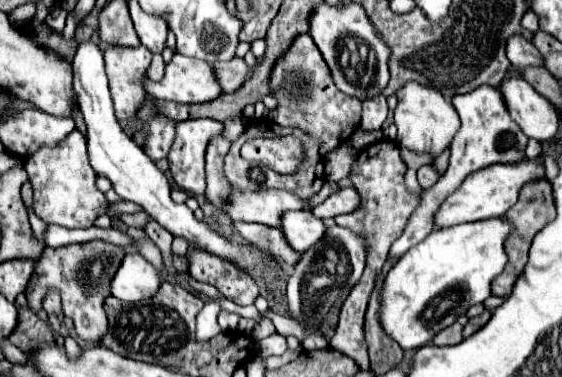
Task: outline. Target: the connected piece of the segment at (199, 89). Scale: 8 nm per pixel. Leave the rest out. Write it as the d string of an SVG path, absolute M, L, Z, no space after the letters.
M179 53L165 65L161 81L151 81L149 75L143 75L143 89L155 99L175 103L205 103L221 95L211 65Z

